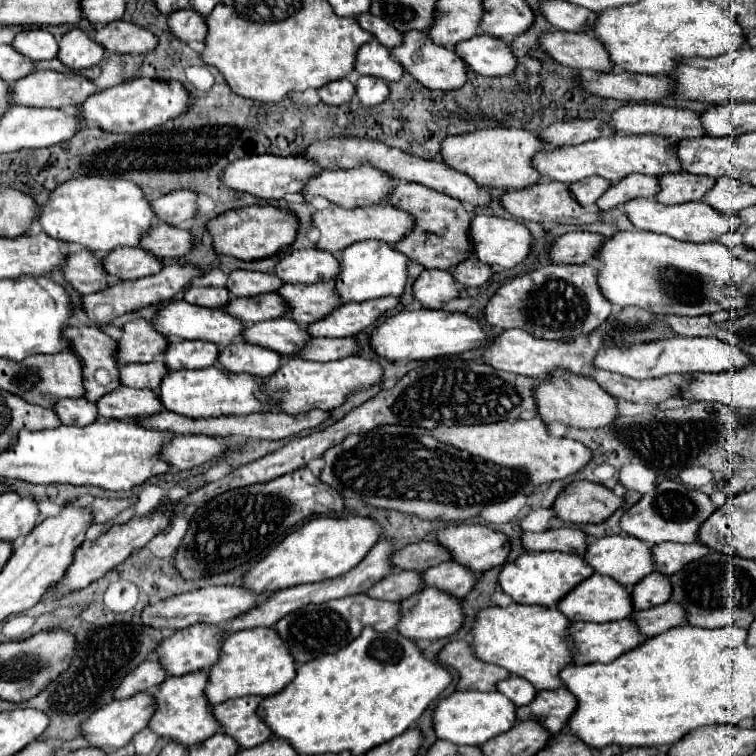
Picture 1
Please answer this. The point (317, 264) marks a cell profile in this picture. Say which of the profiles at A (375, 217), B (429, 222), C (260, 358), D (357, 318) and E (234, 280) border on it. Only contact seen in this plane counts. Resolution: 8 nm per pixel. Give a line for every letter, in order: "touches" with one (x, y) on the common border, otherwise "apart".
A: touches (327, 251)
B: apart
C: apart
D: apart
E: touches (279, 277)

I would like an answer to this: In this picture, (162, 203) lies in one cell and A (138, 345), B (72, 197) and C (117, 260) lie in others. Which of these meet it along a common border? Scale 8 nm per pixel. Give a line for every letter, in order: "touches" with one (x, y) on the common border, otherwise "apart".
A: apart
B: touches (153, 209)
C: apart

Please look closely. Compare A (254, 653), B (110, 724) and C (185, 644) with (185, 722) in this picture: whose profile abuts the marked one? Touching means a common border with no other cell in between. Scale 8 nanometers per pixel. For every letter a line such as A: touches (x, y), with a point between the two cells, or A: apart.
A: touches (204, 688)
B: touches (153, 709)
C: touches (187, 673)

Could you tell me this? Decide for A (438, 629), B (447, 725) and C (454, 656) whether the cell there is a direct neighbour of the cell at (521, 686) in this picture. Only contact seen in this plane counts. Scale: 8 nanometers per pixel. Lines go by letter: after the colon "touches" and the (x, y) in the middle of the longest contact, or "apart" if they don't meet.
A: apart
B: touches (506, 697)
C: touches (499, 681)

